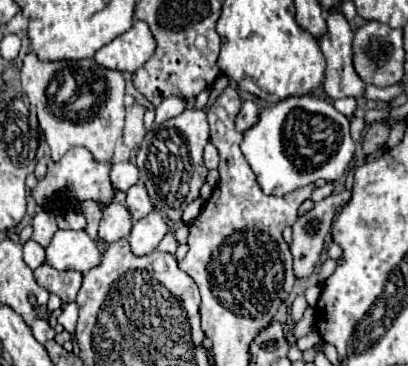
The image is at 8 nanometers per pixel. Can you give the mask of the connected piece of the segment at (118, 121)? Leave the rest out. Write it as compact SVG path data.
M28 52L20 70L22 88L36 110L40 128L50 146L50 158L60 160L68 148L84 146L98 162L110 160L124 130L124 74L108 70L94 60L44 62Z

